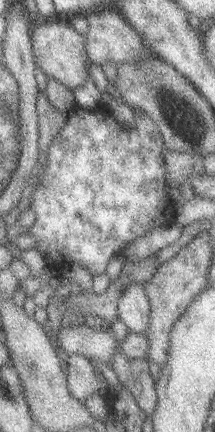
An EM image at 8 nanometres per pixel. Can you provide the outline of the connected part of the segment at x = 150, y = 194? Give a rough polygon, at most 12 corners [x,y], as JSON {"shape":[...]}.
{"shape":[[99,101],[47,146],[26,234],[105,274],[178,221],[162,142]]}

